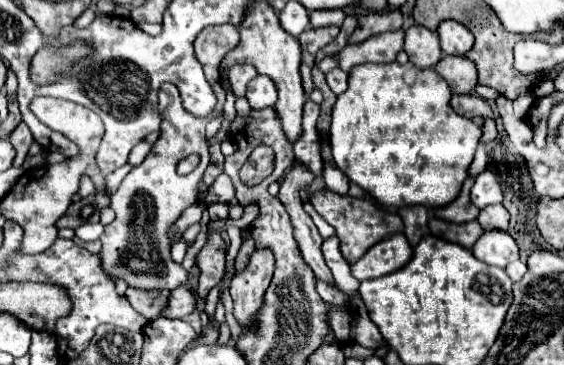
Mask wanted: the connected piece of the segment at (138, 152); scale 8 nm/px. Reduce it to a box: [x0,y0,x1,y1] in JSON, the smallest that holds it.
[127,142,151,166]

